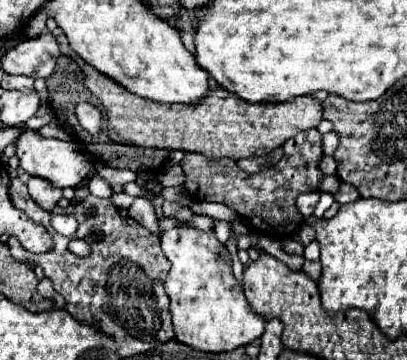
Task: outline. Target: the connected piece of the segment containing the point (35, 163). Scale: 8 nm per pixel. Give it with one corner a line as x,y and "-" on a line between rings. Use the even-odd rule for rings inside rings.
24,132
16,140
16,156
20,158
20,166
30,174
52,182
58,188
78,188
94,174
94,158
86,154
84,146
78,142
64,142
56,138
44,138
38,132

